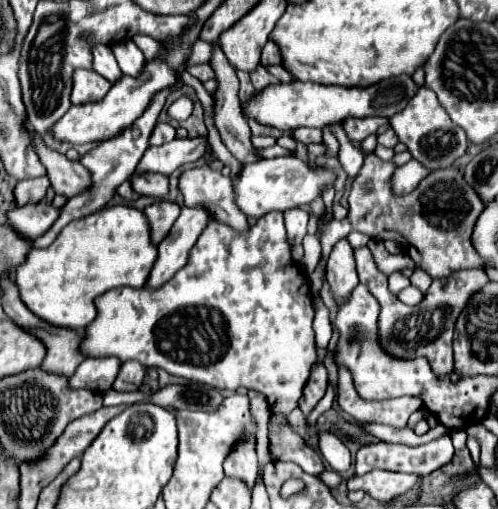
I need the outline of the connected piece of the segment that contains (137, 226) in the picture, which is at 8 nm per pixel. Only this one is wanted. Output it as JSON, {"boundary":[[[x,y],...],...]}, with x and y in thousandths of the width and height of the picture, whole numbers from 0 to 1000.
{"boundary":[[[227,401],[171,428],[139,436],[102,483],[66,487],[58,495],[58,507],[34,527],[34,562],[46,593],[58,601],[58,609],[78,617],[78,625],[94,625],[94,633],[110,640],[143,640],[147,648],[171,648],[171,640],[179,640],[195,621],[191,585],[239,562],[287,566],[311,511],[315,483],[303,475],[303,444],[287,413],[275,413],[255,401]]]}

